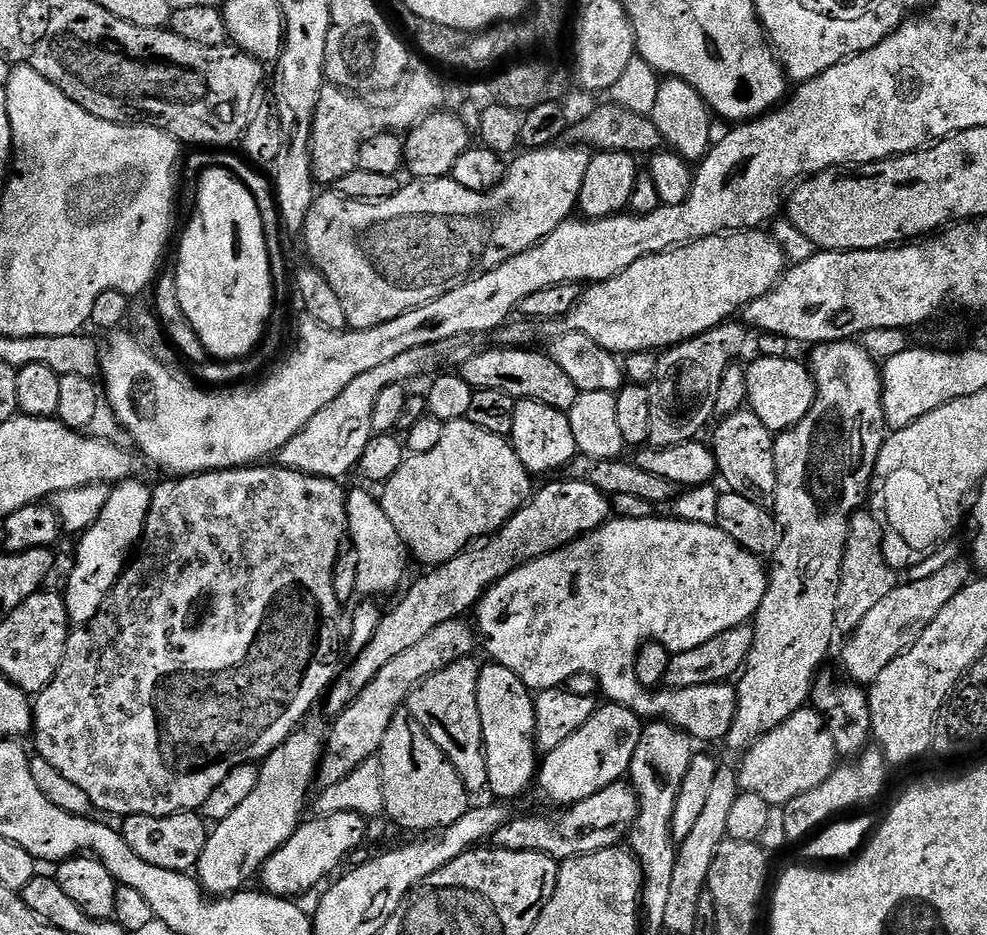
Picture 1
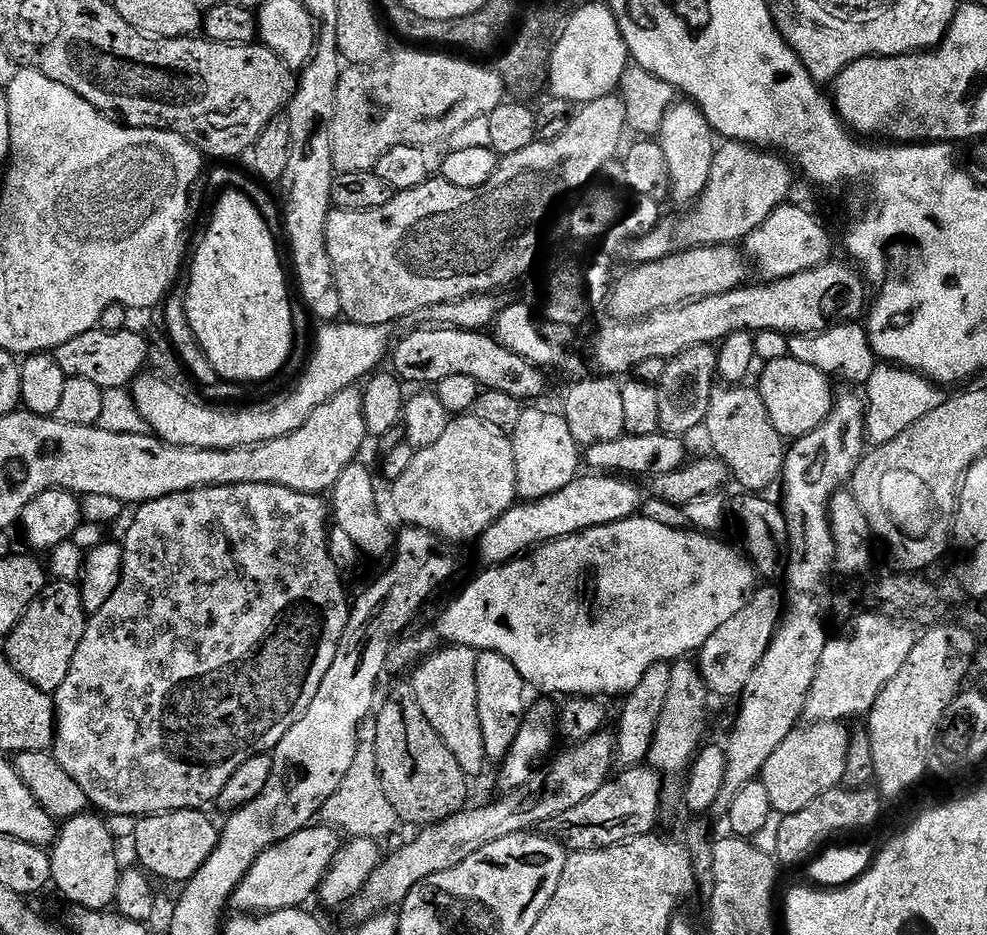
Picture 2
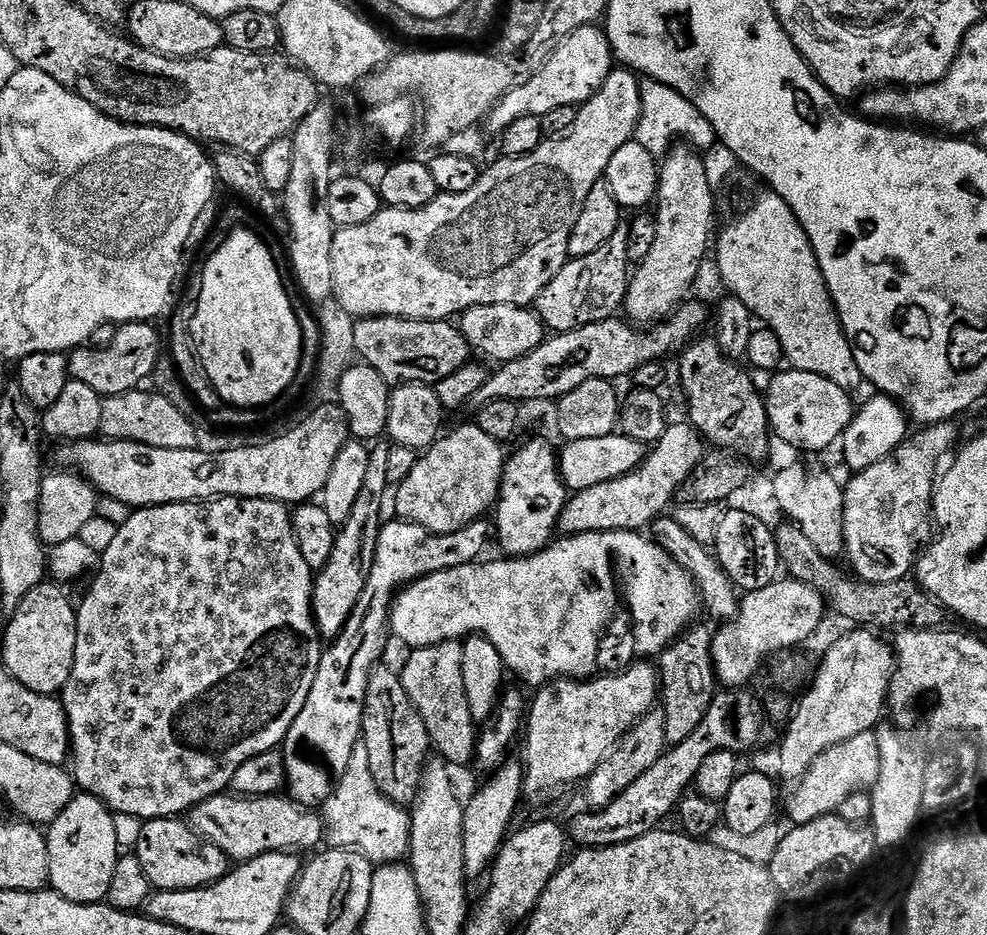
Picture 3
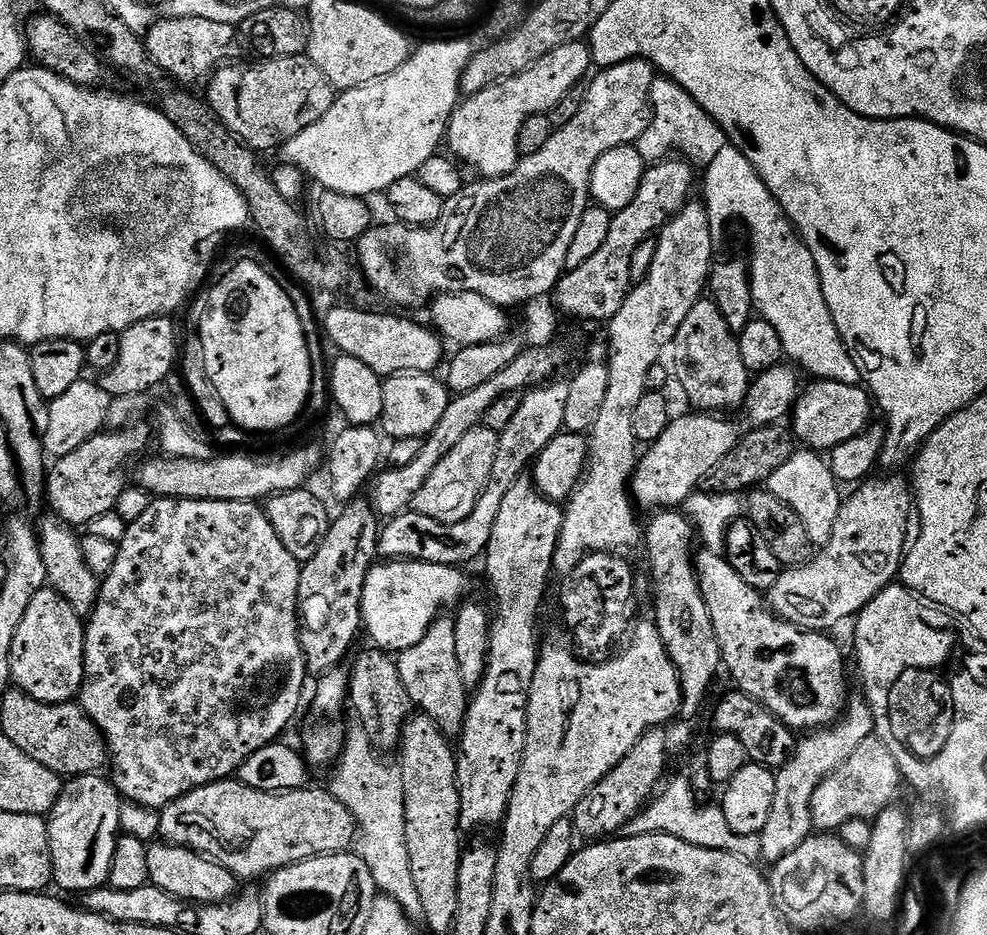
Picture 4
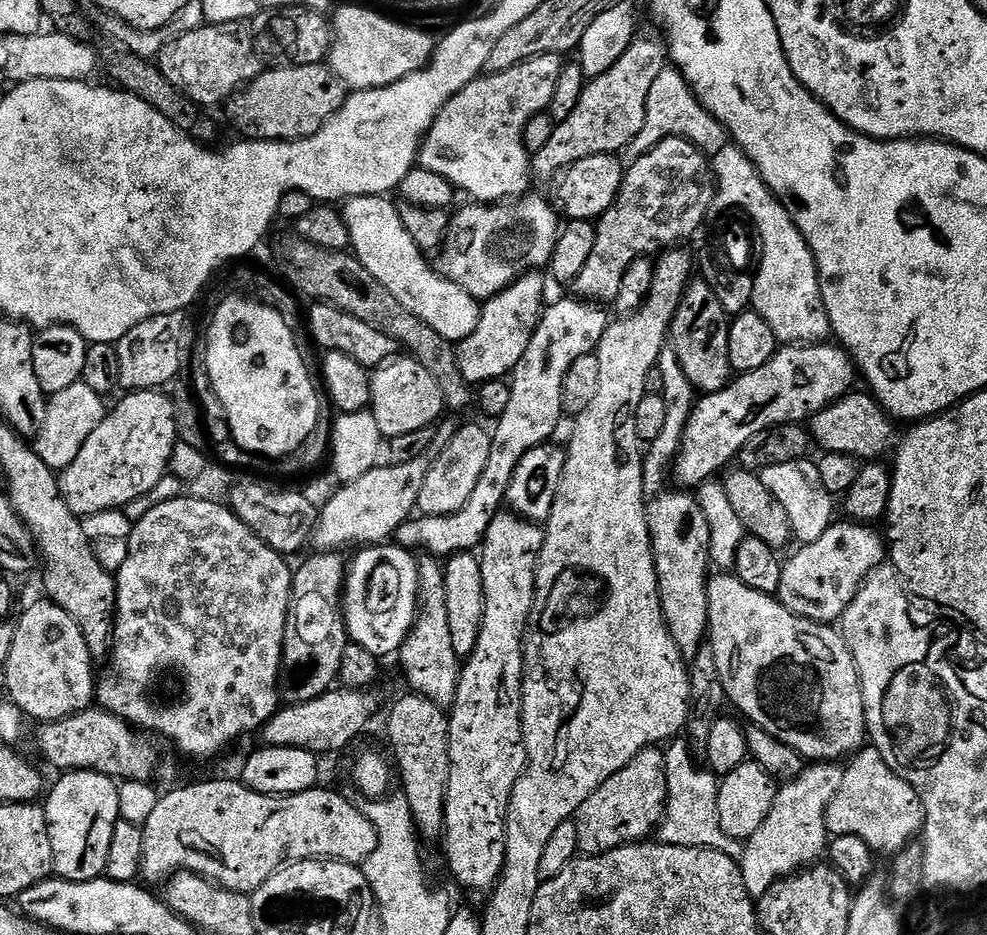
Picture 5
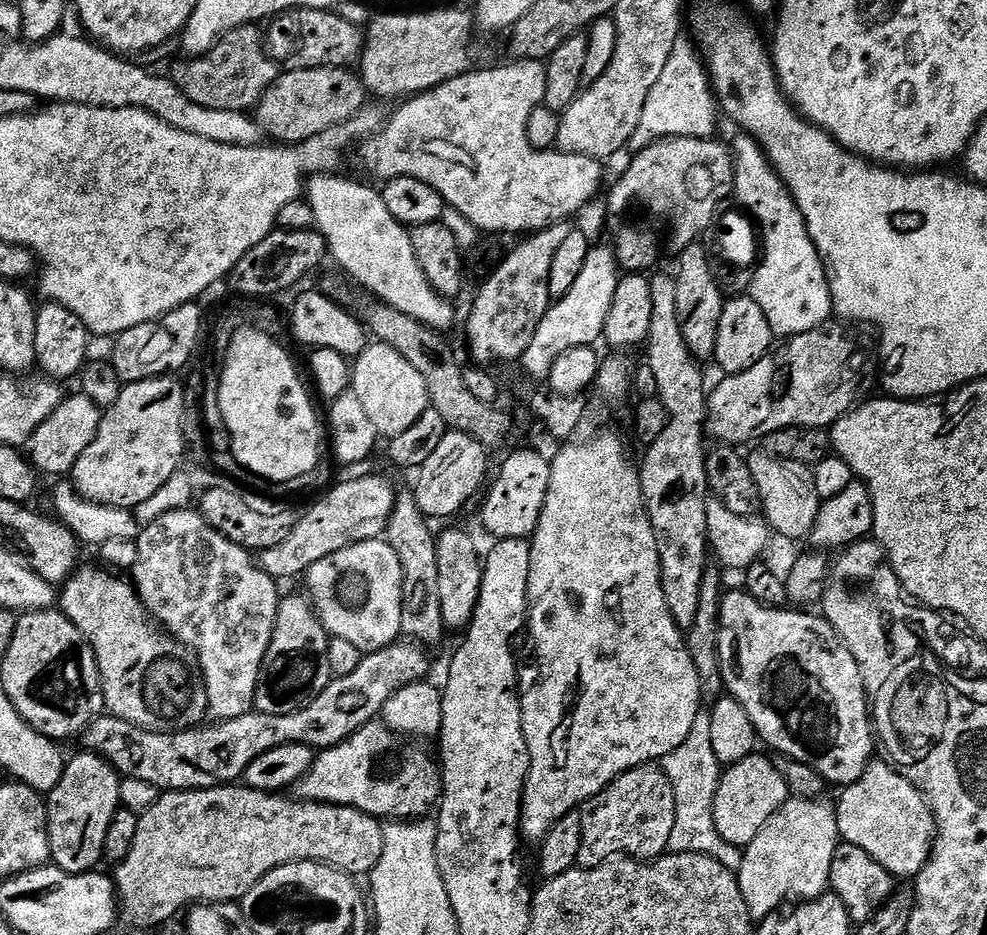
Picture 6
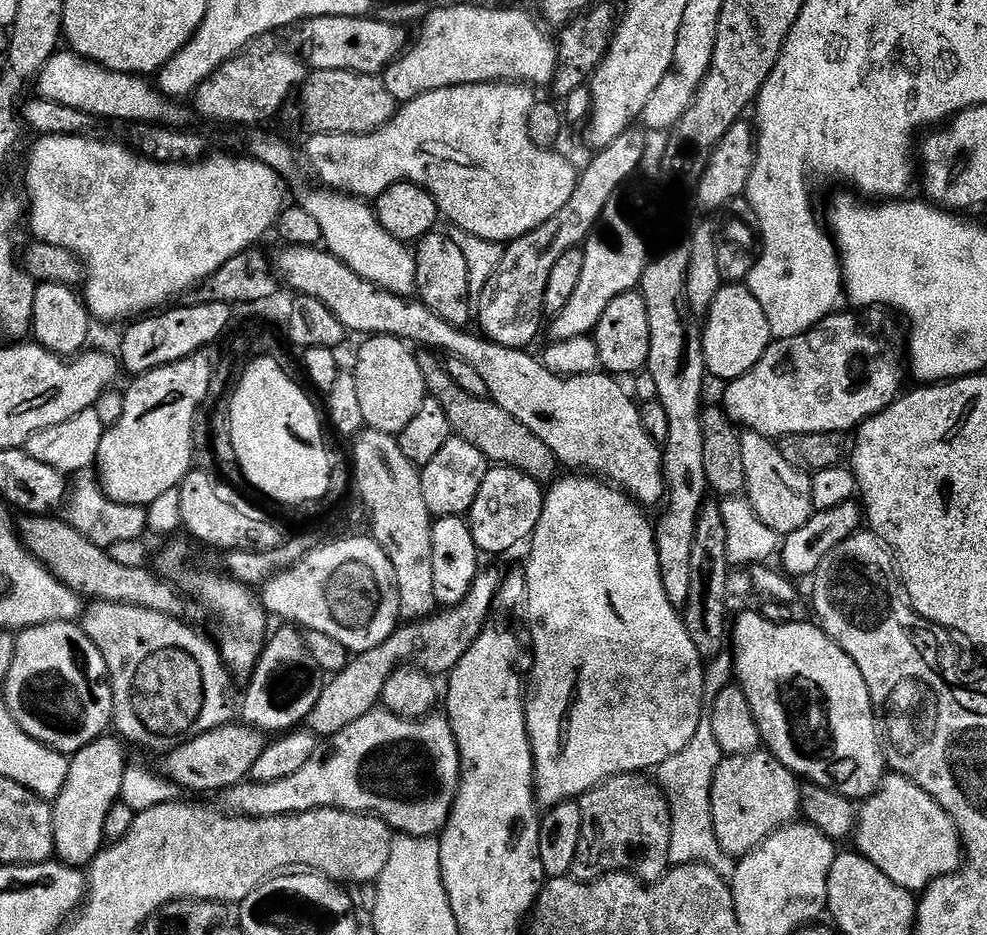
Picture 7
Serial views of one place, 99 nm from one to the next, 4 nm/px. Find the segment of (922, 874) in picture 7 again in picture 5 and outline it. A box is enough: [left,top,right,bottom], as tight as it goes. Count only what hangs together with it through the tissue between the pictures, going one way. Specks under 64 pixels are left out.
[826,746,924,854]

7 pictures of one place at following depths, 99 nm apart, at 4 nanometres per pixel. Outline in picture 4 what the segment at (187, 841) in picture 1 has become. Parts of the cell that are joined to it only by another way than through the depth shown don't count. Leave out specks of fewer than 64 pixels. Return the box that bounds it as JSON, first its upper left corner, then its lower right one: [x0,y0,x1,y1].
[148,842,238,904]

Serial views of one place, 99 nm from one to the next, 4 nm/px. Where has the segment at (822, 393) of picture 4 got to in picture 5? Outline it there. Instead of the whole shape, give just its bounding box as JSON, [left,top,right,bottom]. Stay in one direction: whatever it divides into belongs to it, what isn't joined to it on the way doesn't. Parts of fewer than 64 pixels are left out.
[810,390,892,462]

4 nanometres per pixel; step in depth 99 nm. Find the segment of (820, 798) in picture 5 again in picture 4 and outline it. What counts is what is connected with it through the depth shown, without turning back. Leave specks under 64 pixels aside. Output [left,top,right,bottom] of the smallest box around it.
[759,699,874,862]

